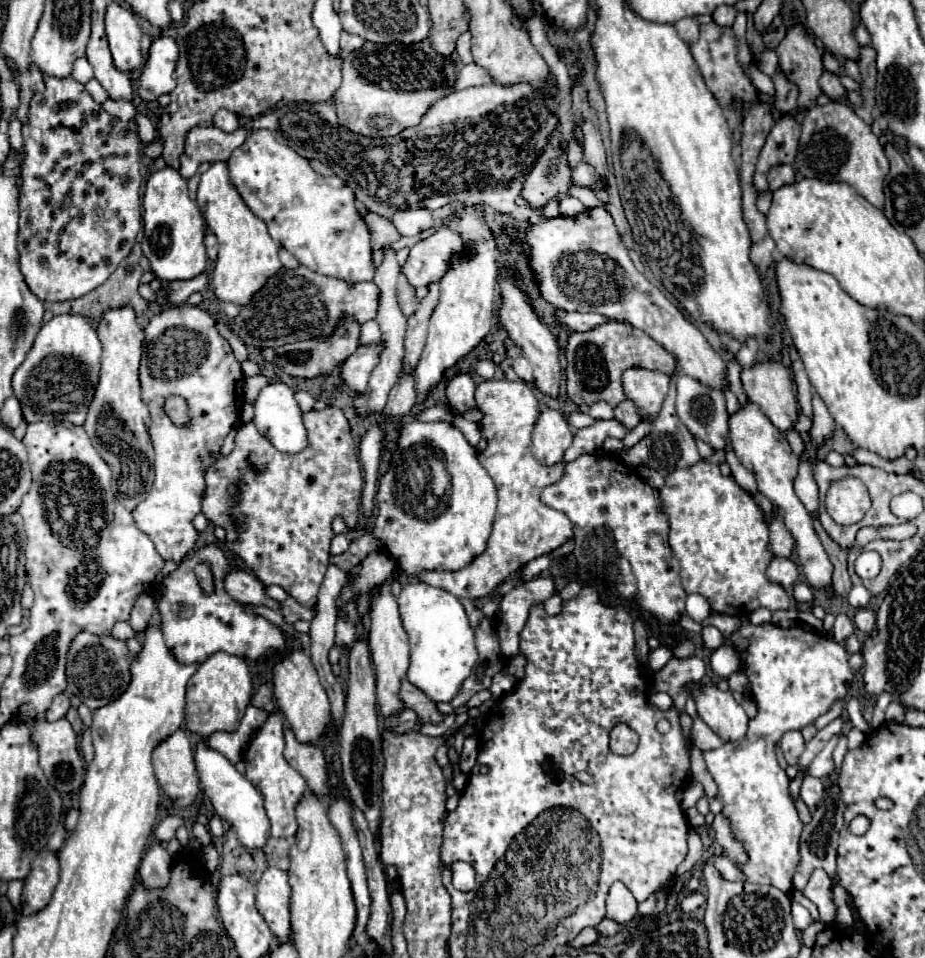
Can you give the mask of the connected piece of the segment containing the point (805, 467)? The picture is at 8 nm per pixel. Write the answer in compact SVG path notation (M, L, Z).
M803 459L799 463L799 473L795 477L795 493L803 501L805 509L815 515L819 497L817 497L817 483L813 479L813 461L811 459Z

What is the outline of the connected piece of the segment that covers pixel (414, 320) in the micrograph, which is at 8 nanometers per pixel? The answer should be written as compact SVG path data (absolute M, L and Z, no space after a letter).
M439 283L429 285L427 297L419 303L419 309L409 317L407 321L407 335L405 335L405 361L403 361L403 371L405 369L415 369L423 347L427 339L427 323L431 319L431 313L439 301Z

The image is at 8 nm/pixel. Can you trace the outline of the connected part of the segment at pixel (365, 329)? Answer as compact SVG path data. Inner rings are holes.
M367 321L361 325L359 345L375 345L379 339L381 339L381 333L379 333L379 325L375 321Z

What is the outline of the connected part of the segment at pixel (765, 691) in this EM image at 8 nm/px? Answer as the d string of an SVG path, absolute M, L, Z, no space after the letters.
M741 617L739 627L729 637L725 637L723 643L735 647L737 651L745 651L741 653L743 673L751 683L751 693L759 711L757 711L757 717L749 721L749 731L743 741L725 743L721 749L705 751L703 757L709 773L713 775L719 787L719 797L723 801L723 815L729 819L731 835L743 845L749 857L745 863L735 863L735 865L743 871L745 881L773 885L773 887L779 887L779 891L783 891L785 895L789 895L793 889L793 875L801 859L799 837L803 831L803 821L799 819L795 797L789 791L789 777L775 759L773 745L781 739L783 733L797 727L803 729L805 725L813 723L819 715L827 713L827 709L833 705L835 699L841 699L847 695L847 689L853 681L853 671L849 667L849 653L845 651L843 645L839 645L831 637L823 637L821 633L807 631L797 625L779 627L779 625L773 625L771 621L753 625L749 617Z

